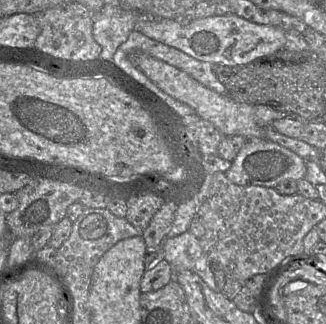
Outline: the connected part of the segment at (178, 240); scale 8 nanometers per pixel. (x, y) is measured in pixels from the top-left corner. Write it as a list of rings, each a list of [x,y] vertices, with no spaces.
[[[186,231],[175,237],[167,237],[156,247],[158,257],[153,262],[166,259],[175,274],[183,270],[197,273],[214,291],[220,292],[210,266],[210,258],[204,252],[200,239]]]

